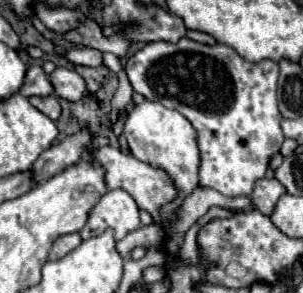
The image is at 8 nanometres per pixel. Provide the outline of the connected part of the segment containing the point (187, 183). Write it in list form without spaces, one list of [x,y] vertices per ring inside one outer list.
[[[143,100],[139,104],[133,104],[127,108],[127,120],[123,126],[123,136],[129,142],[129,150],[131,154],[153,166],[163,170],[171,184],[177,190],[177,198],[167,202],[161,208],[161,224],[167,226],[169,216],[183,204],[183,200],[199,186],[199,178],[197,178],[197,170],[199,170],[199,148],[197,148],[197,140],[195,140],[195,130],[191,126],[191,122],[187,118],[183,118],[177,110],[169,110],[163,104],[151,102],[151,100]]]

